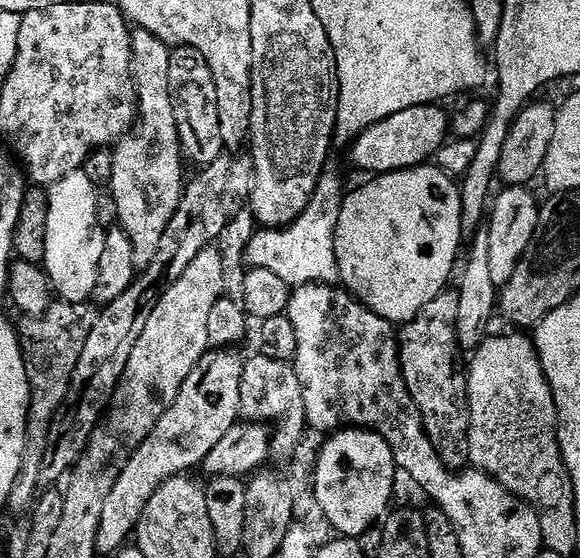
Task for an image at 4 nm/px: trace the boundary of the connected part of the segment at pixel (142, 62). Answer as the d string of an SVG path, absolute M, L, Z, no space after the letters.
M135 30L130 37L138 117L133 131L113 148L114 164L108 191L118 210L118 223L128 233L139 268L147 268L160 251L160 241L181 203L184 190L184 152L168 89L171 48L152 33Z

